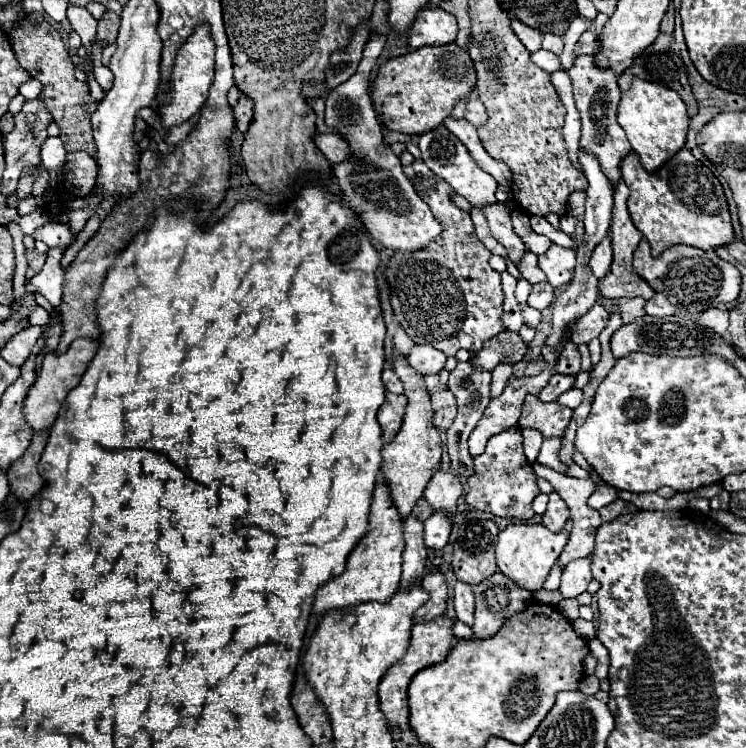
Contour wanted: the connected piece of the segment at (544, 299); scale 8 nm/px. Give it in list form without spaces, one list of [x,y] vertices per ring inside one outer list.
[[[543,281],[533,285],[533,291],[529,295],[529,305],[537,311],[543,311],[553,303],[553,299],[555,299],[555,289],[547,281]]]

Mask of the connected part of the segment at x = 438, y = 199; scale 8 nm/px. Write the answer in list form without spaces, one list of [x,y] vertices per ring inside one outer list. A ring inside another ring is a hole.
[[[441,177],[415,179],[415,187],[441,223],[443,233],[423,249],[389,253],[385,279],[391,291],[391,307],[415,343],[433,345],[447,357],[459,349],[477,353],[487,339],[505,329],[501,321],[505,299],[501,275],[491,269],[491,253],[477,239],[469,213],[453,203],[453,189]]]

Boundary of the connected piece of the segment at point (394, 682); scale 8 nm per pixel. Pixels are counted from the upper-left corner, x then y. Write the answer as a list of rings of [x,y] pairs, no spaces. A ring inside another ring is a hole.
[[[437,617],[435,621],[427,621],[427,623],[415,623],[411,629],[411,645],[405,651],[405,655],[395,661],[385,677],[379,683],[379,701],[381,701],[381,711],[385,713],[385,717],[389,719],[391,725],[397,725],[399,731],[409,729],[409,705],[407,705],[407,687],[409,681],[413,679],[413,675],[425,667],[431,667],[435,663],[441,663],[447,659],[449,649],[453,647],[453,619],[449,617]]]

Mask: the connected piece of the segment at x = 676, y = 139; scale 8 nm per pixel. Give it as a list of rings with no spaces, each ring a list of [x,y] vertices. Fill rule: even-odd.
[[[633,79],[631,89],[627,89],[621,95],[617,119],[623,131],[627,133],[627,139],[633,151],[639,155],[641,165],[647,171],[659,169],[667,159],[671,159],[677,151],[685,147],[689,115],[687,115],[685,103],[673,89],[667,89],[663,85],[655,85],[643,79]]]

